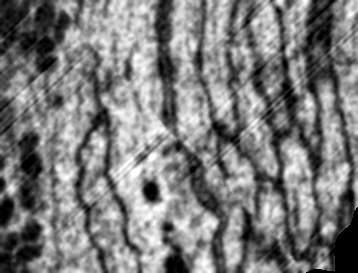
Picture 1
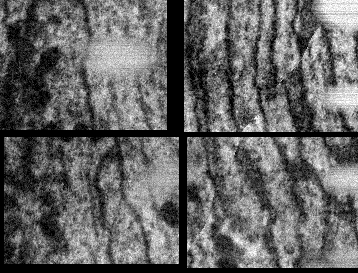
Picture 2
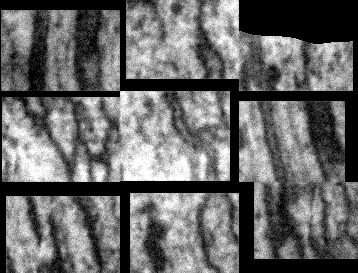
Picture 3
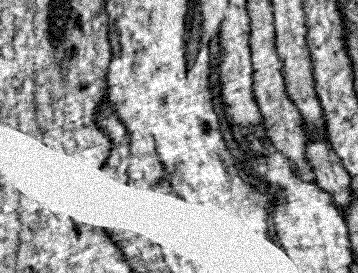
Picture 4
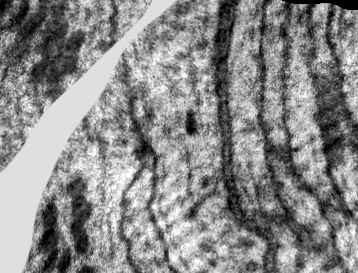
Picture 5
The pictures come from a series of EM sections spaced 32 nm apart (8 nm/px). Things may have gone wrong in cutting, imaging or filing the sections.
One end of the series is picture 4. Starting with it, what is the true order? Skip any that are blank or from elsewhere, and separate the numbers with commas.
4, 3, 5, 1, 2

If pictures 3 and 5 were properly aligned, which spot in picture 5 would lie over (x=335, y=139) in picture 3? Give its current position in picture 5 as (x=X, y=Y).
(x=281, y=124)

